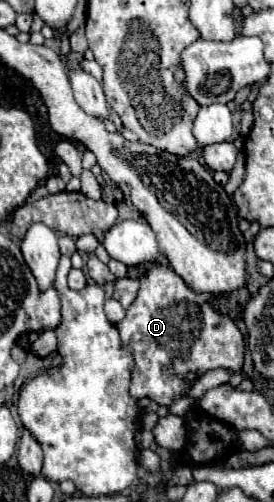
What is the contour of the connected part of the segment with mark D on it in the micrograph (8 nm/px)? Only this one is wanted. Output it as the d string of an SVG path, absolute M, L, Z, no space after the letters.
M161 263L151 265L151 269L139 279L139 283L141 287L137 299L127 309L125 319L117 323L121 343L133 355L131 385L129 385L131 399L137 401L141 397L149 397L157 405L169 405L181 397L181 391L189 389L189 385L181 379L181 375L185 375L187 371L197 371L201 375L219 367L231 369L235 373L241 371L243 355L245 355L243 337L237 325L233 323L233 319L215 307L215 303L221 299L219 295L195 293L169 265L161 265Z

